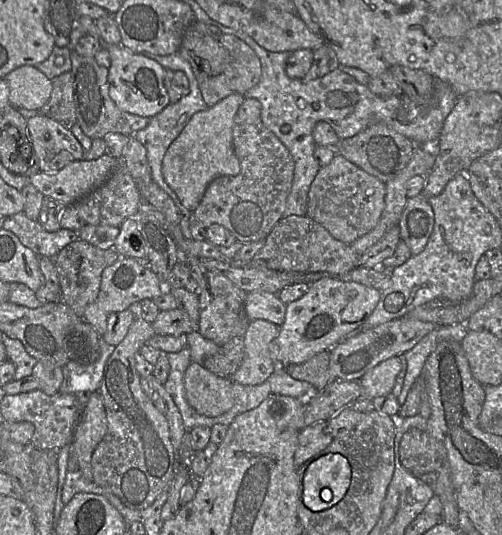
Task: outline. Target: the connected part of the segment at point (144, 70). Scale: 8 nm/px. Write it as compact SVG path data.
M79 16L78 22L84 26L87 34L99 39L103 48L109 52L111 59L111 66L108 68L109 95L119 109L152 118L170 104L164 83L165 68L163 66L153 59L130 51L121 44L113 45L103 42L95 20L90 17Z

